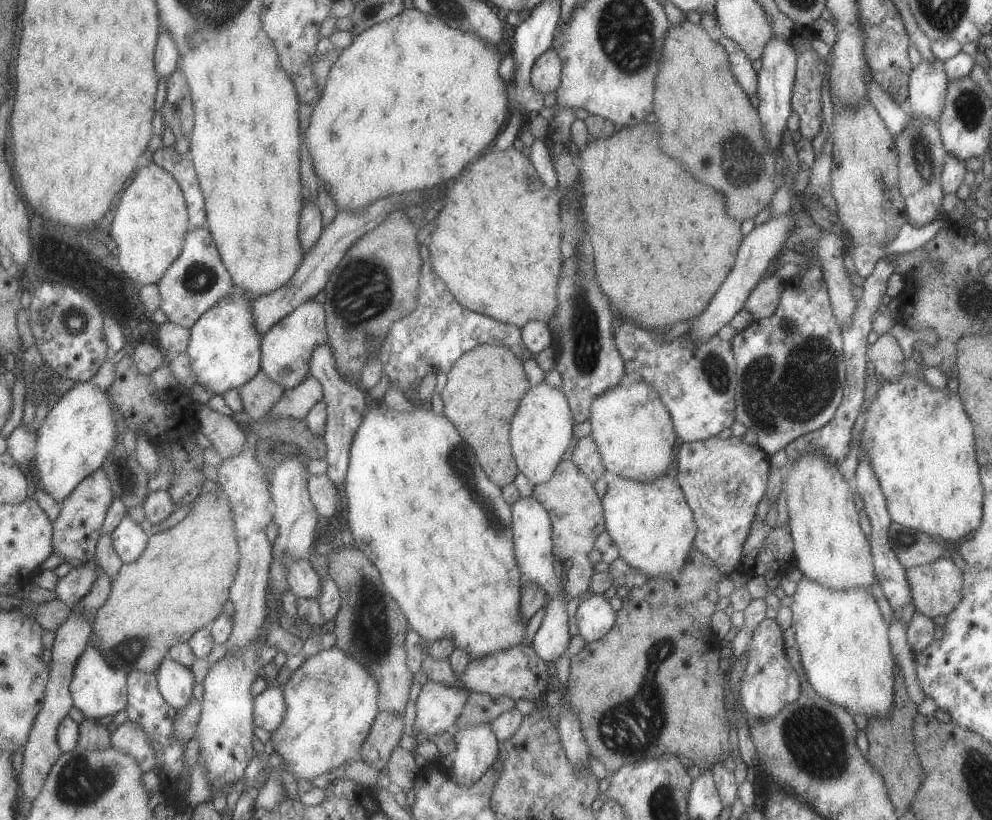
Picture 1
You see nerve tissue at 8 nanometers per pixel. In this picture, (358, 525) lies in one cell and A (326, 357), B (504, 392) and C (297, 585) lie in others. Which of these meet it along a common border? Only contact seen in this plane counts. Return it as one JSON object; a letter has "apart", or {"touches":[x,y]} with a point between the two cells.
{"A":{"touches":[350,444]},"B":{"touches":[471,451]},"C":"apart"}

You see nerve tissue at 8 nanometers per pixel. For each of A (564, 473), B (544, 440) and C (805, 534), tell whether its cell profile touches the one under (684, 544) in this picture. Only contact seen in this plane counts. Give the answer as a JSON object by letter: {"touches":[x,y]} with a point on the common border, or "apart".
{"A":{"touches":[602,514]},"B":"apart","C":"apart"}

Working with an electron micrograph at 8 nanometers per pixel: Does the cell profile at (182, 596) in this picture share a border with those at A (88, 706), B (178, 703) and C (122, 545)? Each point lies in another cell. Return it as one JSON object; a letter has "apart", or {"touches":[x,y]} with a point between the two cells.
{"A":{"touches":[105,657]},"B":{"touches":[158,664]},"C":{"touches":[139,554]}}

